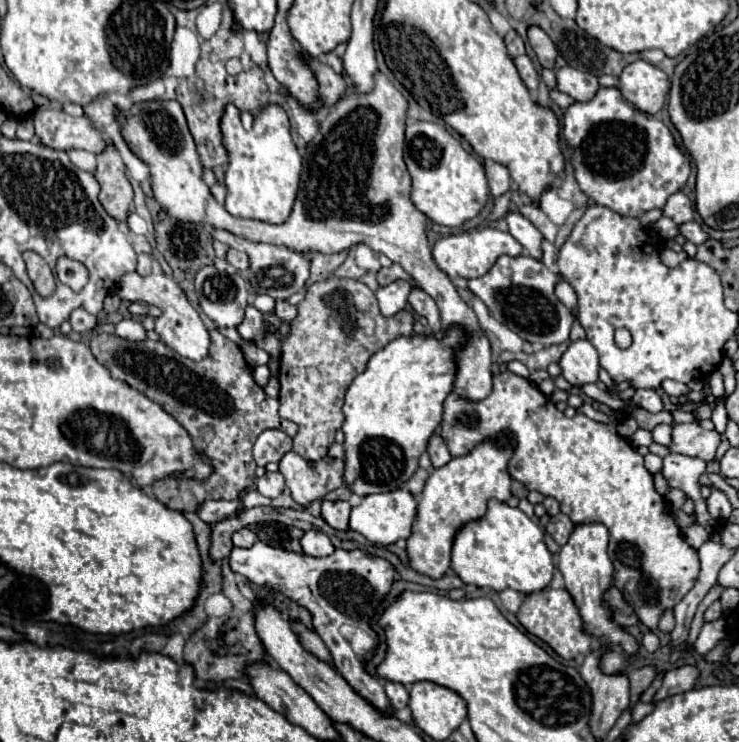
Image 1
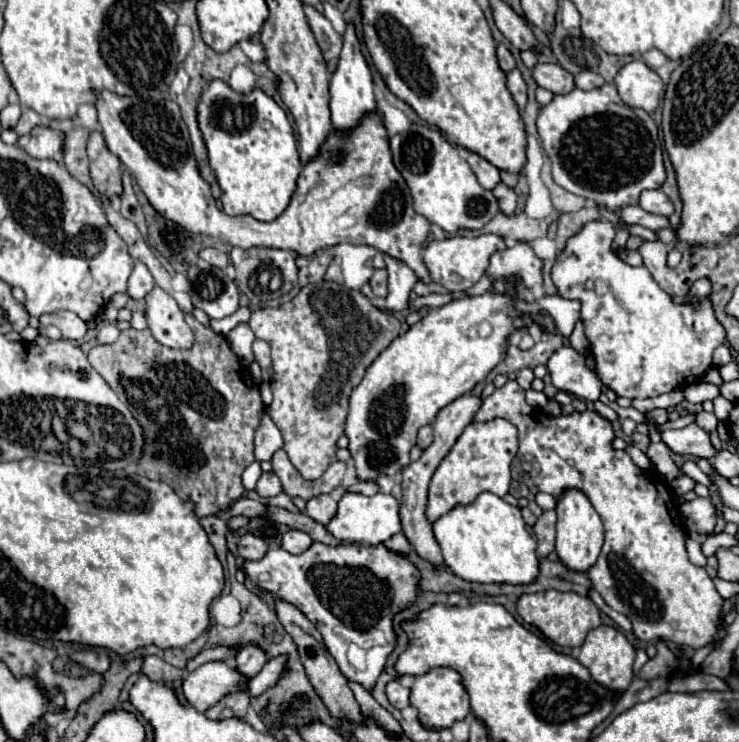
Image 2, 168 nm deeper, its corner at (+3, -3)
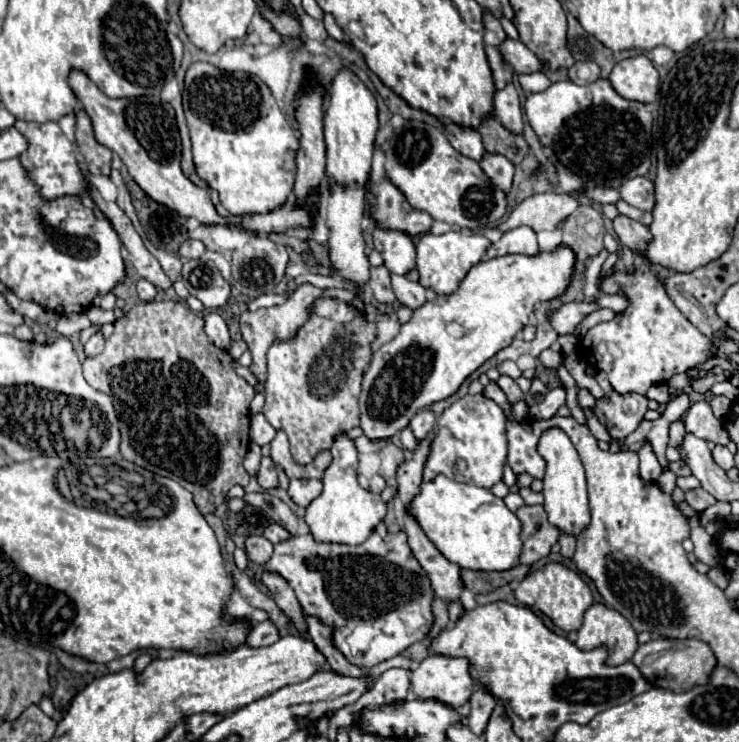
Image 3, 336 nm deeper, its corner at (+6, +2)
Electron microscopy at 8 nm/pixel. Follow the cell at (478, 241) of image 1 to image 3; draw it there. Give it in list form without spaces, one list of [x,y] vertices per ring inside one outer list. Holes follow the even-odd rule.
[[[482,227],[451,229],[442,235],[435,235],[430,231],[424,233],[416,245],[416,269],[420,273],[420,285],[430,287],[440,295],[454,293],[460,281],[470,271],[470,267],[474,267],[484,259],[488,247],[490,247],[490,239],[486,239]]]

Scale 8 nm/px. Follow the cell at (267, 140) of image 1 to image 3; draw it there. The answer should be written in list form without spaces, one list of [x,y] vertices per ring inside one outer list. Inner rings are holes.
[[[194,63],[186,71],[184,111],[192,137],[196,173],[220,195],[220,203],[232,215],[268,213],[288,201],[294,187],[298,139],[266,83],[248,73],[226,73],[210,63]]]

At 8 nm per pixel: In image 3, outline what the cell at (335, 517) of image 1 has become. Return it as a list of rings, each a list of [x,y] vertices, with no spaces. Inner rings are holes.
[[[292,479],[288,487],[288,495],[298,507],[308,507],[320,493],[322,493],[322,481],[312,481],[312,479],[308,481]]]

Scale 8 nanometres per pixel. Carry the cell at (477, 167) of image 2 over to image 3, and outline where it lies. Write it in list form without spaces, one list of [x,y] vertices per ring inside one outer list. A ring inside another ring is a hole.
[[[446,125],[446,135],[448,135],[452,147],[458,153],[462,153],[464,157],[474,159],[476,163],[480,163],[484,159],[486,149],[484,149],[484,143],[482,143],[480,133],[472,131],[472,129],[458,127],[458,125]]]

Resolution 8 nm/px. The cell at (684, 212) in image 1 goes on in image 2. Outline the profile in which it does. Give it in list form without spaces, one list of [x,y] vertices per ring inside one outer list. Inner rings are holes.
[[[643,190],[643,194],[639,196],[639,206],[649,214],[659,214],[659,216],[673,214],[673,204],[663,190]]]

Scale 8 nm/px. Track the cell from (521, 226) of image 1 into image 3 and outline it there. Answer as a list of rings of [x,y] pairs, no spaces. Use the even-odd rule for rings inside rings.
[[[486,153],[484,161],[480,163],[482,171],[486,173],[486,177],[490,179],[492,187],[504,191],[506,195],[510,193],[512,189],[512,175],[514,175],[514,165],[502,157],[502,155],[490,155]]]

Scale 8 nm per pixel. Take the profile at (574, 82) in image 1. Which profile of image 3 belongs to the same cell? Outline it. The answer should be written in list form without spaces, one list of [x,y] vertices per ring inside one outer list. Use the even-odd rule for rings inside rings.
[[[506,39],[500,45],[500,51],[504,55],[504,59],[512,65],[512,69],[518,75],[526,75],[526,73],[538,73],[544,69],[544,63],[522,43],[522,41],[514,41],[514,39]]]

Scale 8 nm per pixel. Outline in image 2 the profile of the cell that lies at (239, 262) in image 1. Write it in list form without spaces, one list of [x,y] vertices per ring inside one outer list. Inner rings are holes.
[[[203,248],[199,252],[199,258],[203,258],[205,262],[209,262],[211,266],[217,266],[217,268],[225,268],[227,266],[227,254],[217,250],[217,248]]]

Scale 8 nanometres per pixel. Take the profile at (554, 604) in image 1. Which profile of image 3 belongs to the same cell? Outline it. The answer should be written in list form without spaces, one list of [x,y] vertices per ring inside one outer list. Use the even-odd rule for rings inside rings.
[[[548,563],[540,569],[534,569],[524,581],[520,581],[514,587],[514,595],[520,605],[544,613],[556,627],[560,627],[566,633],[578,631],[582,627],[582,617],[592,605],[592,591],[586,585],[586,581],[560,563]]]

